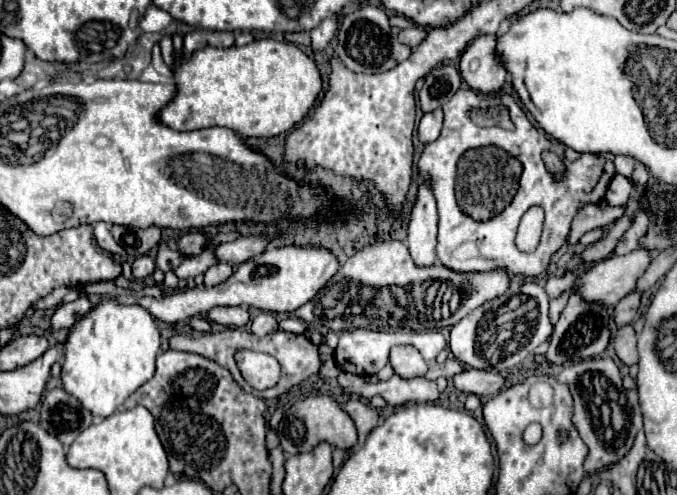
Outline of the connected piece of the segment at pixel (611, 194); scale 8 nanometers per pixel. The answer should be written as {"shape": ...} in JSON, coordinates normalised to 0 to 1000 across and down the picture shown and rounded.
{"shape":[[[910,352],[910,356],[904,360],[904,368],[898,372],[895,408],[898,408],[901,416],[925,412],[931,388],[934,388],[934,368],[931,368],[931,360],[925,360],[925,356],[919,356],[919,352]]]}

